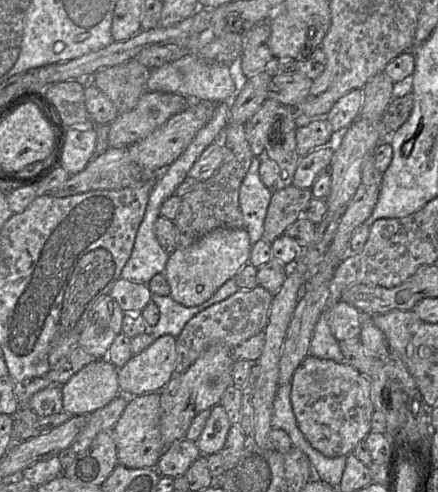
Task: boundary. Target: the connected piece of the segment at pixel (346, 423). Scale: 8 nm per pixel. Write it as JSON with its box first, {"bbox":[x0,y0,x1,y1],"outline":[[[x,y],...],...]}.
{"bbox":[291,355,374,458],"outline":[[[308,355],[291,380],[291,404],[297,425],[309,444],[328,458],[347,456],[370,432],[374,406],[370,397],[371,382],[351,365]]]}

